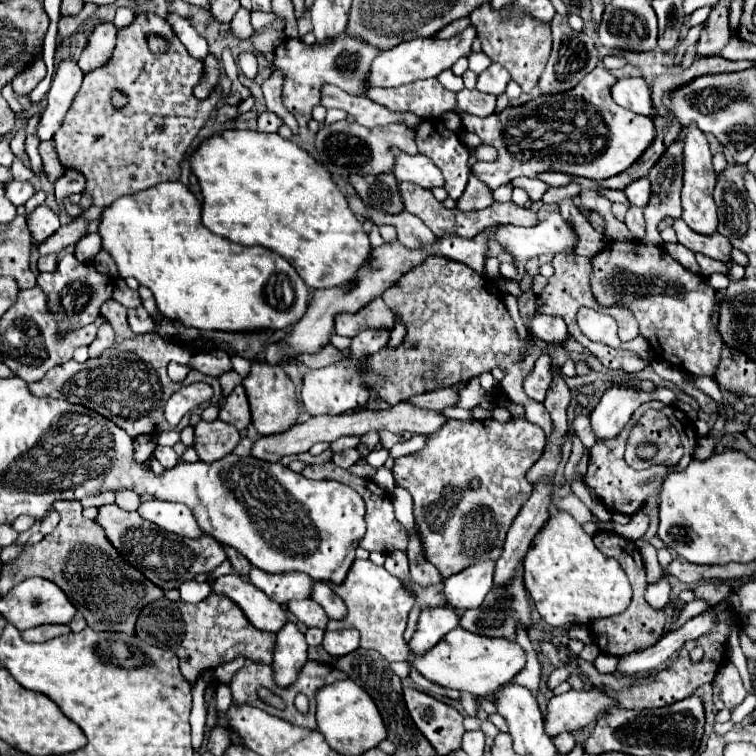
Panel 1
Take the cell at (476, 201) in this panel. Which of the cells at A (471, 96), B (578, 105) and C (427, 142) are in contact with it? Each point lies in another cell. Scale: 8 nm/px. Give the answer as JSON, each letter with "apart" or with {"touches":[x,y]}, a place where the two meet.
{"A":"apart","B":{"touches":[482,181]},"C":{"touches":[464,187]}}

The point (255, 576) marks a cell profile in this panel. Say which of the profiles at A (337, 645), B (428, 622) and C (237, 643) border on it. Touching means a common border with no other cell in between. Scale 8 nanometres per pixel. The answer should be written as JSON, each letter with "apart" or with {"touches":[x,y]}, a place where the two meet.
{"A":"apart","B":"apart","C":"apart"}

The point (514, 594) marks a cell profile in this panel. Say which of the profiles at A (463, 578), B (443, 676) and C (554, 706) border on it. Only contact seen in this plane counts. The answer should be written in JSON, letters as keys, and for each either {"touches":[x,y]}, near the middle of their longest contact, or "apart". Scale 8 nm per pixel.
{"A":{"touches":[480,603]},"B":{"touches":[485,635]},"C":"apart"}

